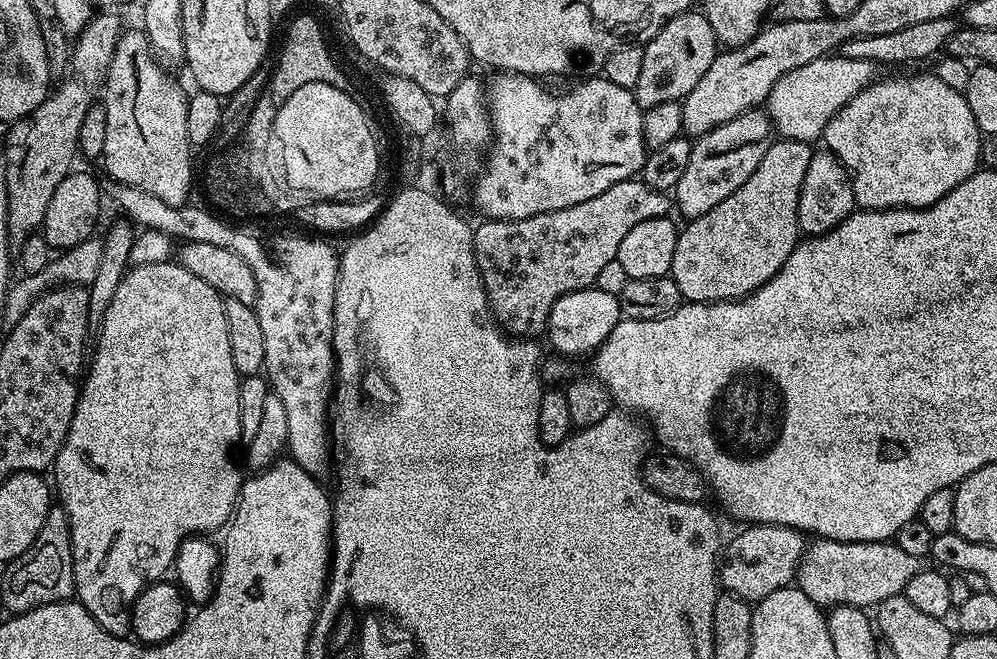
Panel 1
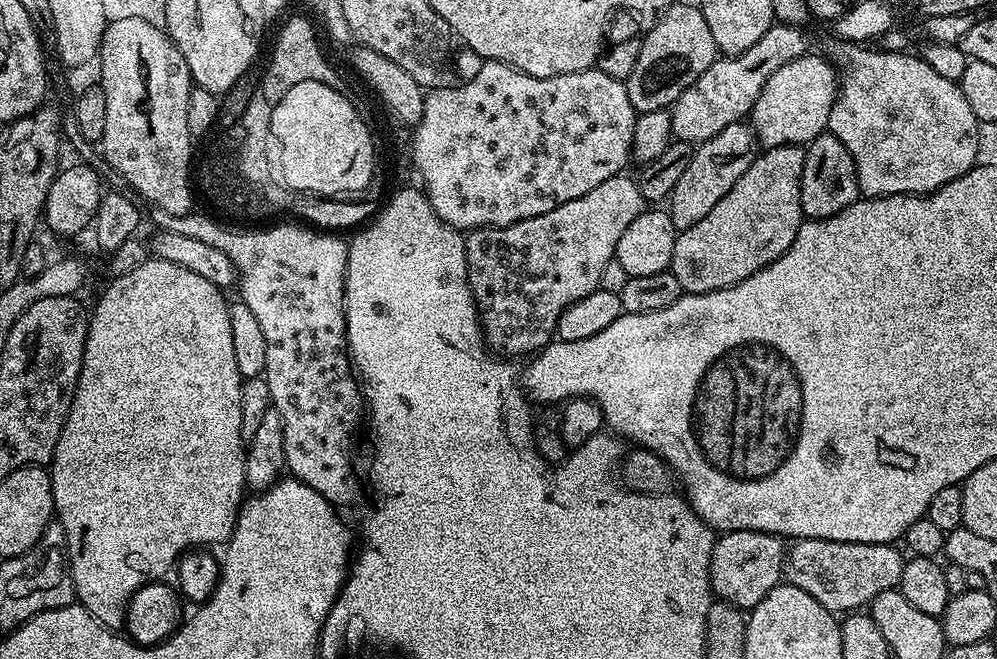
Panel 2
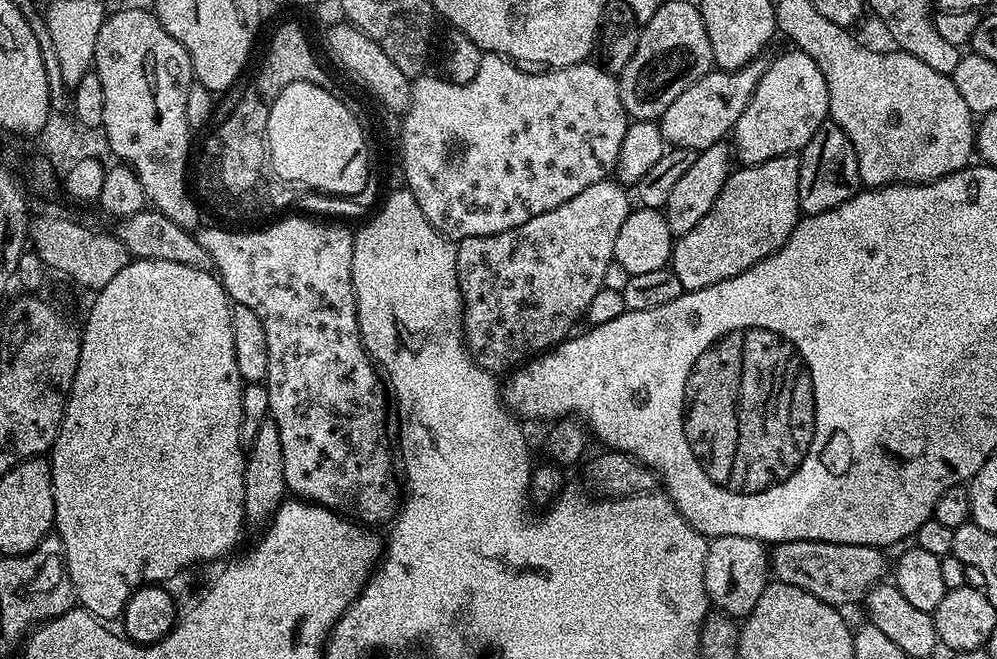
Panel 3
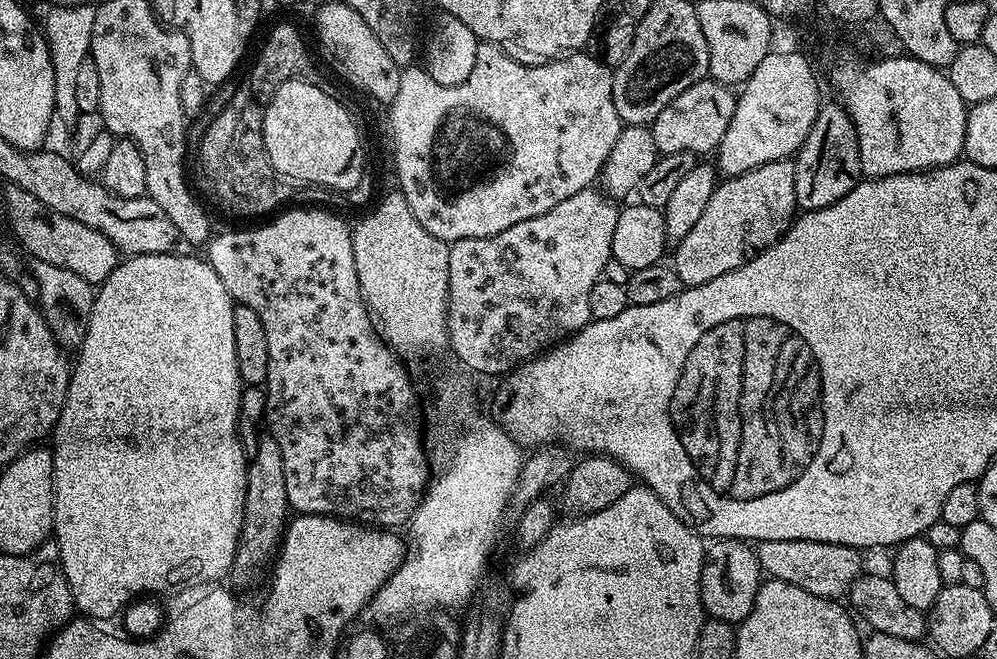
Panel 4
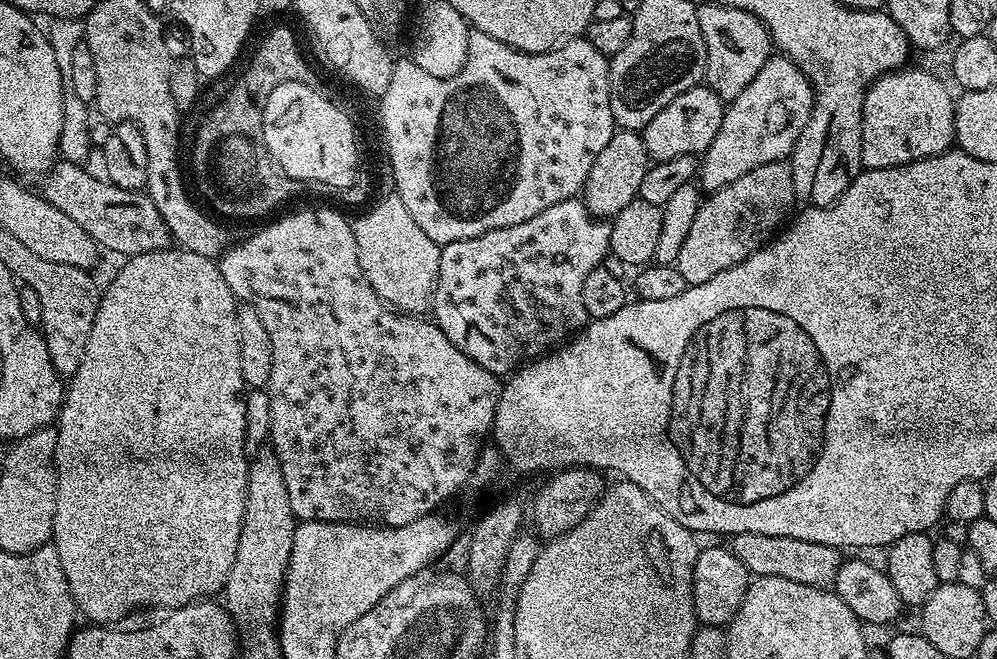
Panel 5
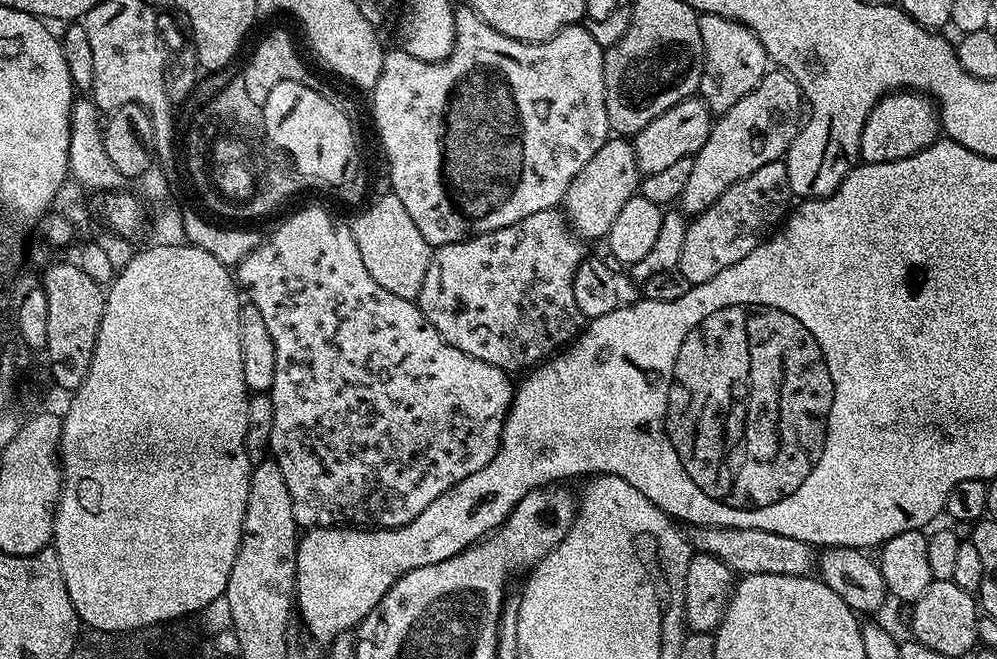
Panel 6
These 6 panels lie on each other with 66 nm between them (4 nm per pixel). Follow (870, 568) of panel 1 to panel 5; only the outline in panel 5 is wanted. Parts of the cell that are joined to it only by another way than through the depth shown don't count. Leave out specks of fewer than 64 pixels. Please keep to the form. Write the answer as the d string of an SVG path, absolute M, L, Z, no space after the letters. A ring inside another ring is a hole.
M743 532L731 537L730 547L734 558L738 558L738 562L742 562L753 577L777 576L786 578L790 582L802 582L806 586L815 588L828 588L836 583L838 552L837 549L825 544L806 542L798 538L786 538L785 536Z

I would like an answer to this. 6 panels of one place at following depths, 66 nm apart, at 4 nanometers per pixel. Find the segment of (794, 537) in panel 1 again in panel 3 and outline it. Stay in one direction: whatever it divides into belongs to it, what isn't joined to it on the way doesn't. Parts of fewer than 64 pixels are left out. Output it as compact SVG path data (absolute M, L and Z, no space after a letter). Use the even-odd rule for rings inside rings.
M713 536L708 540L704 581L708 603L733 618L747 618L758 606L762 590L770 582L770 552L761 541L737 536Z

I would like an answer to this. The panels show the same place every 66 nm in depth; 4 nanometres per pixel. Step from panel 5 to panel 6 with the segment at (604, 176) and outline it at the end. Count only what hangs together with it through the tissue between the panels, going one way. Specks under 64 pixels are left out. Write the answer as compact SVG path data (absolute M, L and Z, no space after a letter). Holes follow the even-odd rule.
M628 138L608 139L602 146L602 150L598 150L598 154L594 154L594 158L590 158L590 162L582 166L582 170L578 170L574 182L570 182L564 195L562 211L572 231L584 242L596 240L599 236L600 239L607 237L614 218L618 218L618 210L622 210L622 206L626 206L626 202L630 202L630 198L637 195L641 179L642 173L636 164L636 149L633 141Z

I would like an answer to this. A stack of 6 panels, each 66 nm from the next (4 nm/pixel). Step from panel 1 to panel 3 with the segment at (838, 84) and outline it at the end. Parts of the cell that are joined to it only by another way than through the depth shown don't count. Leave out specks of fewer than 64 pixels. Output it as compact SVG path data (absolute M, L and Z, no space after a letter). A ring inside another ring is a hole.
M799 50L791 51L782 53L773 64L769 63L765 67L746 110L742 110L742 118L738 118L734 129L734 137L736 136L734 156L737 161L740 160L741 165L761 164L775 156L799 153L829 119L826 78L822 78L822 70L818 70L818 62L814 62L810 54Z

